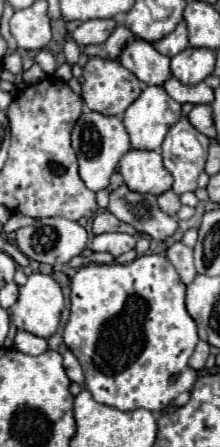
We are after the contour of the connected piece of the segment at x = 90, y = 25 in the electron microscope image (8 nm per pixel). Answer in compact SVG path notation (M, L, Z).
M87 20L73 30L73 40L77 46L85 48L89 44L103 44L109 34L115 30L115 20Z

